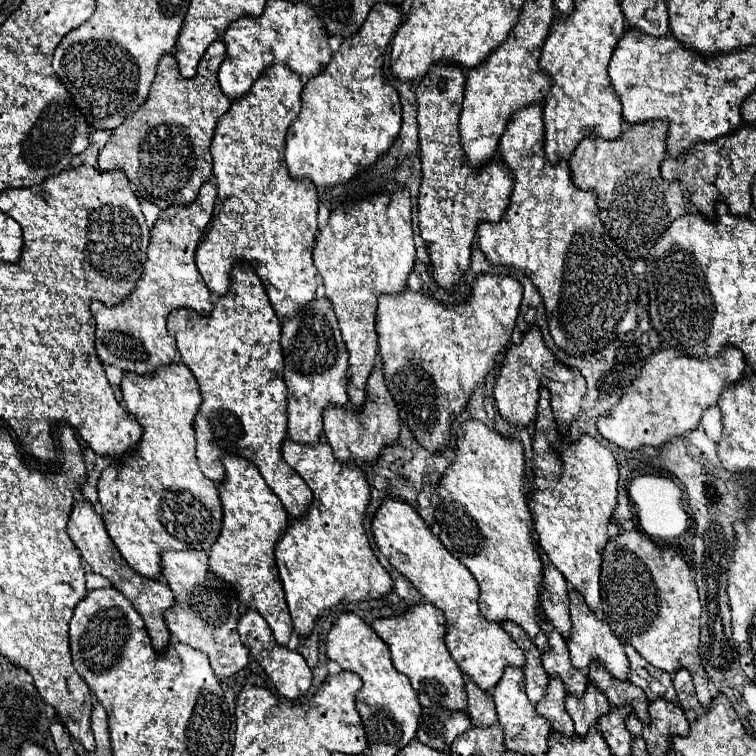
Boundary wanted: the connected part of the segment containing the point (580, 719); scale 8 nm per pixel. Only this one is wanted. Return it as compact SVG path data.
M588 684L586 696L582 696L582 698L570 696L570 694L566 696L566 710L568 710L570 718L574 720L576 734L586 736L588 730L598 724L600 716L608 714L610 704L608 704L608 700L604 700L604 694L598 688L594 688L594 684Z

